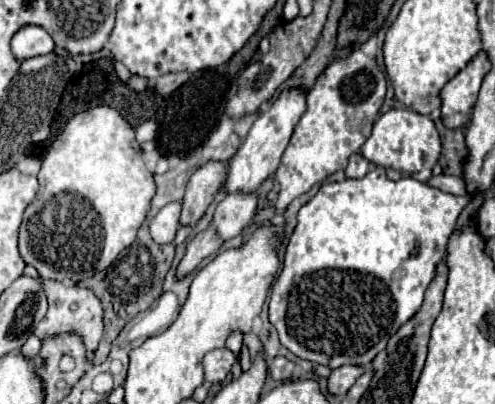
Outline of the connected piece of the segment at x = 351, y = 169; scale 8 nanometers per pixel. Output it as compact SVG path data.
M352 154L346 166L346 178L364 178L370 168L370 162L362 154Z

